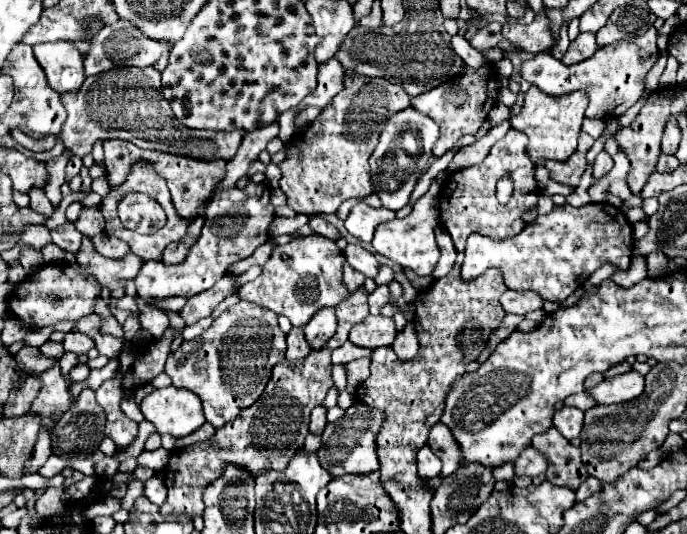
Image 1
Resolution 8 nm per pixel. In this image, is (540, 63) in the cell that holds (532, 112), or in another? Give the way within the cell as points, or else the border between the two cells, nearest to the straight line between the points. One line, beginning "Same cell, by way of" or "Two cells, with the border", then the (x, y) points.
Two cells, with the border (532, 85), (537, 85), (544, 93), (555, 96), (568, 94), (575, 90), (586, 92), (589, 97), (589, 103), (585, 116)

